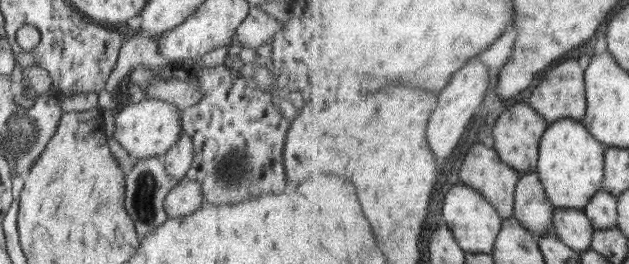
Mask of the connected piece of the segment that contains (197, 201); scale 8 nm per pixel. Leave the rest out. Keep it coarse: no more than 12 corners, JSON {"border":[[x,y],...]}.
{"border":[[183,178],[164,210],[181,218],[204,205],[201,184]]}

